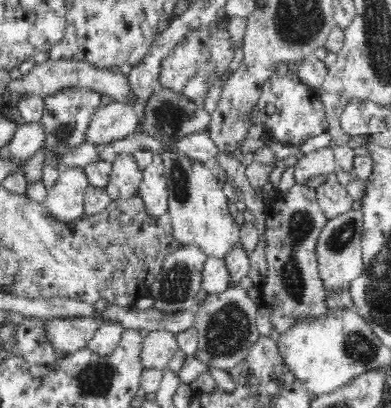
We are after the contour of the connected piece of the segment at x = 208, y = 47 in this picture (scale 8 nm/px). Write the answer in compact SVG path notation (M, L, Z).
M218 19L217 23L201 27L190 32L176 47L169 51L169 55L161 61L160 82L164 89L179 93L189 100L200 101L205 99L211 87L217 80L226 80L231 72L229 65L234 59L234 49L231 46L228 23L222 23L224 19Z

